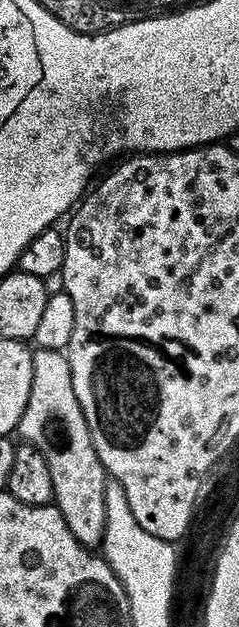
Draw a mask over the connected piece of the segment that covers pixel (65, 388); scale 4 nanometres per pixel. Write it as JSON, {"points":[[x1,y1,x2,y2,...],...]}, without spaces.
{"points":[[38,349,34,351,33,371,32,371,32,393,28,393,28,405,22,414,22,420,18,422,17,434,23,435,21,438,33,445,44,457,44,461,48,461,48,473,52,473,52,489,54,490,53,506,60,509,60,513,64,517,64,521,68,525,68,529,72,529,72,537,76,537,76,541,80,541,82,546,91,549,98,549,102,546,102,538,104,537,104,529,106,528,106,510,104,509,104,493,108,476,105,469,102,468,100,457,96,457,96,449,92,445,92,433,88,429,88,421,84,421,84,409,80,409,80,401,76,401,76,389,72,389,72,369,70,362,66,360,65,354,52,349]]}

